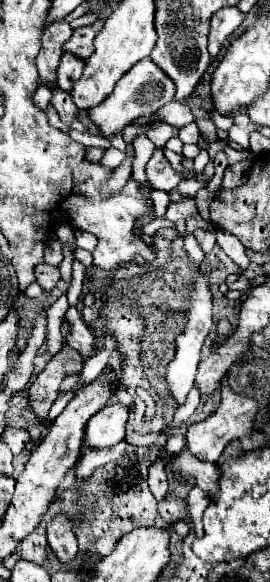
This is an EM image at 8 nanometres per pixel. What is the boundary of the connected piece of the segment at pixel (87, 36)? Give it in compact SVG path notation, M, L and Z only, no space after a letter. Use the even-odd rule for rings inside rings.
M98 18L90 26L76 28L74 34L70 36L70 40L64 44L64 52L72 52L82 60L90 58L90 54L94 54L94 38L96 38L98 30L102 30L102 22L104 22L104 18Z

